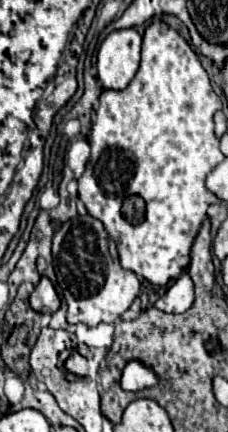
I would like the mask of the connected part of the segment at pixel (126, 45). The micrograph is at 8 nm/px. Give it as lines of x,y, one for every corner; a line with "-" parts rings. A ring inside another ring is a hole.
118,30
106,36
98,50
98,82
102,90
124,90
140,66
142,36
134,30

